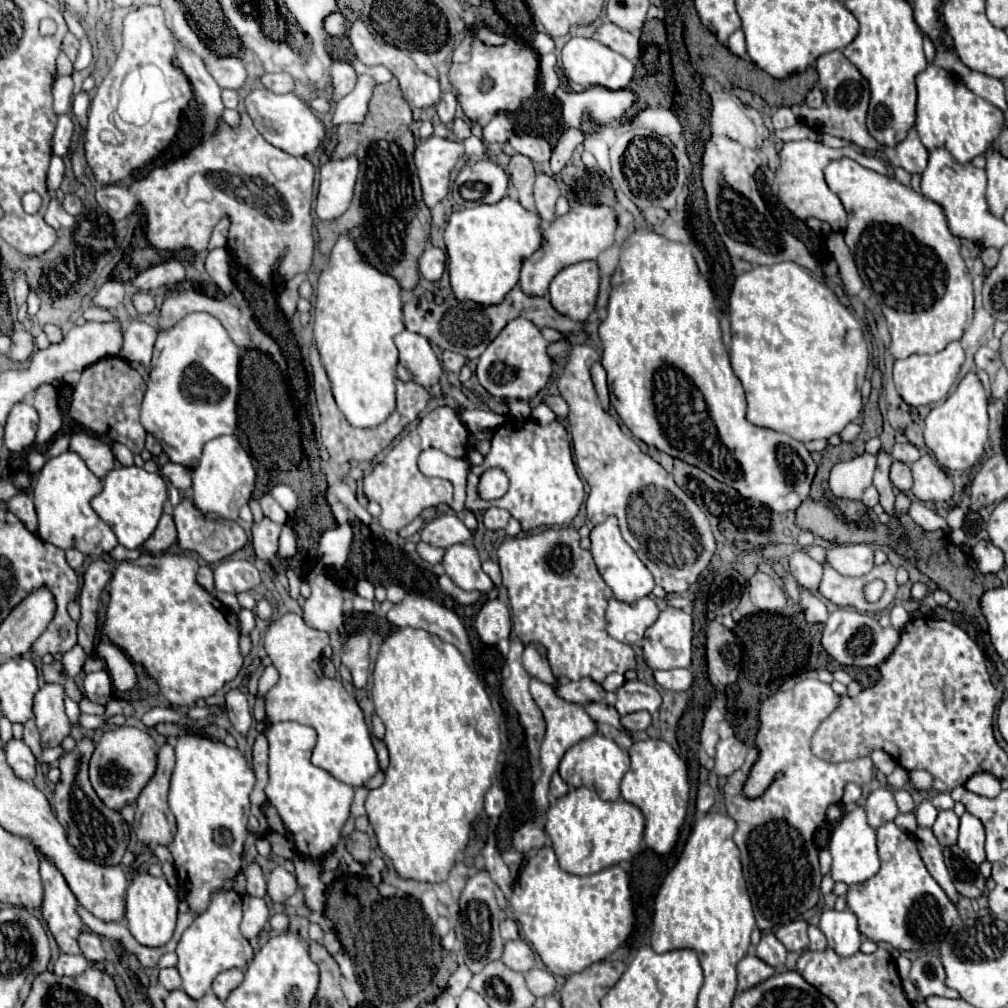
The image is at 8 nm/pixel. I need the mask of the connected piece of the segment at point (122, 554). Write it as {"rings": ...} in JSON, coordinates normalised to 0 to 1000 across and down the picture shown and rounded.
{"rings":[[[114,543],[112,547],[110,547],[110,553],[114,555],[114,557],[124,557],[124,555],[136,555],[138,551],[142,549],[142,545],[124,545],[124,543]]]}

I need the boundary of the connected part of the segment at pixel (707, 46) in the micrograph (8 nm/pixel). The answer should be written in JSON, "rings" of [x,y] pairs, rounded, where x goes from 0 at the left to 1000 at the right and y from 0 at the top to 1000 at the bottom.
{"rings":[[[684,9],[680,13],[680,33],[682,35],[682,51],[684,51],[684,59],[686,59],[686,64],[689,66],[689,70],[693,70],[693,74],[699,74],[699,76],[707,76],[711,78],[715,84],[719,84],[719,78],[729,84],[729,86],[735,86],[735,88],[743,88],[745,92],[751,92],[761,104],[765,106],[775,106],[775,104],[789,104],[789,102],[797,102],[801,92],[805,90],[805,86],[811,82],[811,68],[809,66],[803,66],[801,70],[797,72],[791,72],[787,76],[781,76],[781,78],[769,78],[761,72],[757,72],[747,61],[743,59],[735,59],[731,55],[727,55],[725,51],[721,51],[713,41],[711,37],[695,25],[689,9]]]}

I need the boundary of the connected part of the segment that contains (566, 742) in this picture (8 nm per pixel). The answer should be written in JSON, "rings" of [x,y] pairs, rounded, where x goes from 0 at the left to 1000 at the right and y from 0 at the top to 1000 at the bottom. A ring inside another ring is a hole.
{"rings":[[[527,674],[527,691],[529,695],[533,697],[533,701],[539,705],[539,711],[541,711],[541,717],[543,717],[543,727],[541,727],[541,733],[539,733],[539,739],[537,739],[537,773],[531,777],[529,781],[529,811],[535,811],[543,801],[545,801],[545,793],[543,793],[543,785],[545,785],[545,775],[547,775],[547,769],[553,765],[555,761],[555,755],[559,753],[561,745],[570,739],[572,735],[588,729],[592,725],[592,719],[590,715],[578,705],[576,699],[570,699],[570,697],[564,697],[564,695],[559,695],[557,691],[551,689],[549,682],[533,676],[533,674]]]}

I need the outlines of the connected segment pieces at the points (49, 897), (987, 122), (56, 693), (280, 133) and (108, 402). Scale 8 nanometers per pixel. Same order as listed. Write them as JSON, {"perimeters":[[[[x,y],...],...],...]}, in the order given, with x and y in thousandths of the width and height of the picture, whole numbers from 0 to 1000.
{"perimeters":[[[[39,848],[39,854],[39,866],[45,882],[41,908],[63,945],[80,945],[76,930],[84,918],[76,908],[76,892],[55,856],[43,848]]],[[[920,64],[920,68],[910,74],[910,92],[908,128],[922,150],[938,146],[947,160],[961,162],[965,156],[975,154],[995,128],[995,112],[963,92],[955,82],[947,82],[936,66]]],[[[45,678],[37,686],[33,709],[41,727],[41,743],[57,741],[70,727],[70,717],[63,703],[63,682],[59,678]]],[[[253,88],[243,96],[243,110],[251,118],[253,128],[273,146],[287,154],[307,154],[311,152],[322,136],[320,122],[309,112],[307,104],[291,92],[275,94],[267,88]]],[[[104,354],[92,362],[88,362],[80,378],[72,386],[72,398],[68,404],[68,412],[72,418],[82,422],[84,426],[98,430],[102,434],[114,436],[126,441],[132,449],[140,449],[144,443],[144,426],[138,418],[138,406],[142,398],[142,374],[120,354]]]]}

